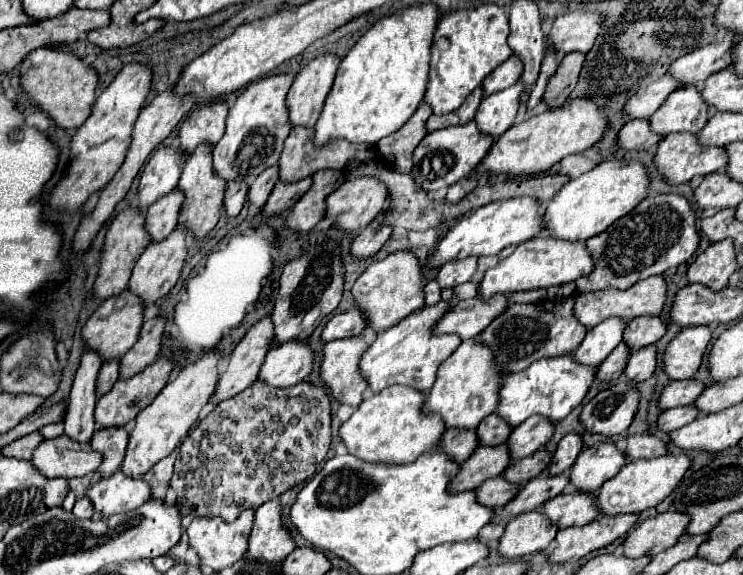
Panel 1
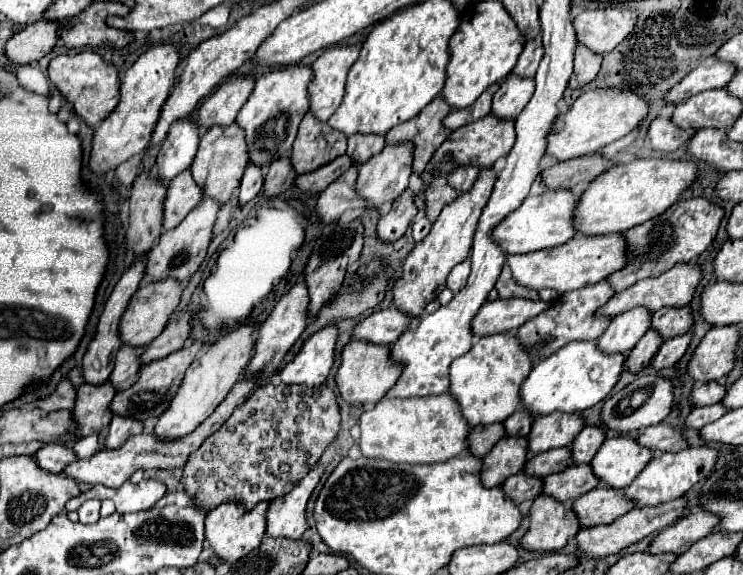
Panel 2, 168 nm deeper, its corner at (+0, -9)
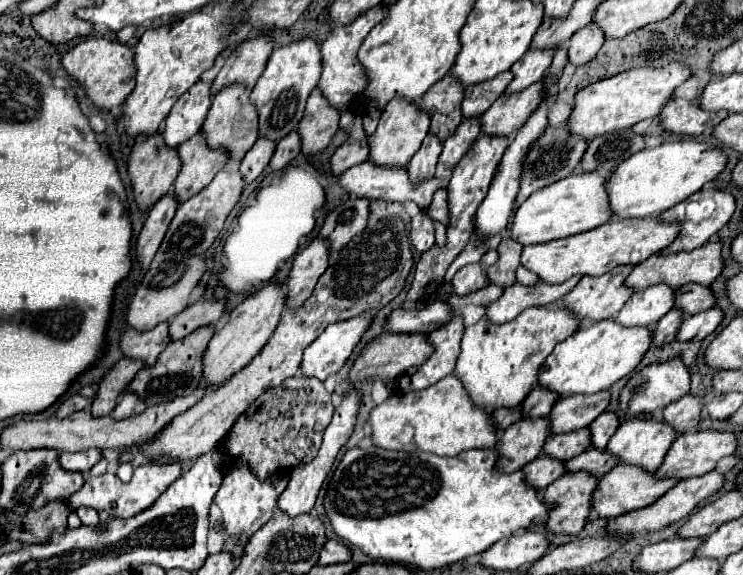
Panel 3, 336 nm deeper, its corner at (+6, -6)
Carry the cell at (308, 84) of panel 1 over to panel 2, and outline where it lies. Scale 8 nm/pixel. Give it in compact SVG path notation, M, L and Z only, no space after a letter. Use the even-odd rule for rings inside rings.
M362 43L348 47L332 47L326 49L314 63L314 79L310 83L310 111L320 121L328 121L328 117L340 107L344 99L346 75L354 61L358 59Z

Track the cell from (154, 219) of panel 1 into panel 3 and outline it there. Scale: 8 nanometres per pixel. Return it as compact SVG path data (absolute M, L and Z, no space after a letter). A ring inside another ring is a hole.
M196 134L180 144L178 156L182 162L182 170L174 182L174 198L178 204L184 204L208 186L216 172L220 172L228 162L228 154L222 150L210 150L202 134Z

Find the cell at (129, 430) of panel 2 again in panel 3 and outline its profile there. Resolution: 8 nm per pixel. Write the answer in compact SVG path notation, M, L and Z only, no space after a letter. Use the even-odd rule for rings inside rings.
M128 394L128 396L120 398L120 402L116 404L116 408L112 410L110 416L116 421L120 421L130 416L136 416L136 414L140 414L144 410L146 410L146 404L142 400L136 400L136 396Z

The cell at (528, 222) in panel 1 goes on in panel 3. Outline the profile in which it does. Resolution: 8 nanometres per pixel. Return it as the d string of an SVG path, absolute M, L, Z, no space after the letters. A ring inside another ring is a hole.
M574 172L556 184L536 190L522 206L514 212L512 218L512 238L522 246L544 244L558 238L574 236L586 230L592 230L604 224L612 214L608 208L608 196L604 192L606 178L596 172Z

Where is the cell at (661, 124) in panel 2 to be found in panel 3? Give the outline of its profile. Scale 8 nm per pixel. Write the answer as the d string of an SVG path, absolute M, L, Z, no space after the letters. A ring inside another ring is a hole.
M674 100L668 102L660 112L660 128L678 136L696 138L708 130L712 130L720 120L724 120L726 112L704 112L696 108L690 100Z

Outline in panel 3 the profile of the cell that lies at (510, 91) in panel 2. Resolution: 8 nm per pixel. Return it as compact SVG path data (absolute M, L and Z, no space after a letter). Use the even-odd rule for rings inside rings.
M552 50L548 52L526 52L512 68L512 82L504 90L504 94L518 94L526 90L530 84L538 82L544 76L544 68L548 68L548 60L552 60Z

